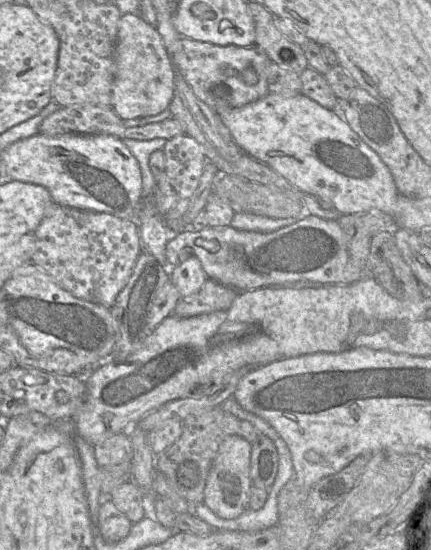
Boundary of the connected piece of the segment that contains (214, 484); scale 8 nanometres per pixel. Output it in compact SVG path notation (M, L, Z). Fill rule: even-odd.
M227 436L220 444L217 456L210 469L204 490L204 504L218 517L235 519L240 516L249 505L251 443L244 438Z

